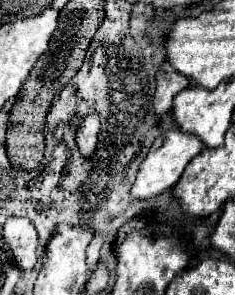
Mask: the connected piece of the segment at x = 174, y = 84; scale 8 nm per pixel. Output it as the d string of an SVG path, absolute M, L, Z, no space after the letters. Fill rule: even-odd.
M163 63L159 73L155 75L155 95L153 95L153 111L157 115L167 113L171 109L171 101L173 97L181 91L189 87L187 79L181 73L175 73L175 69L171 69L171 65Z

